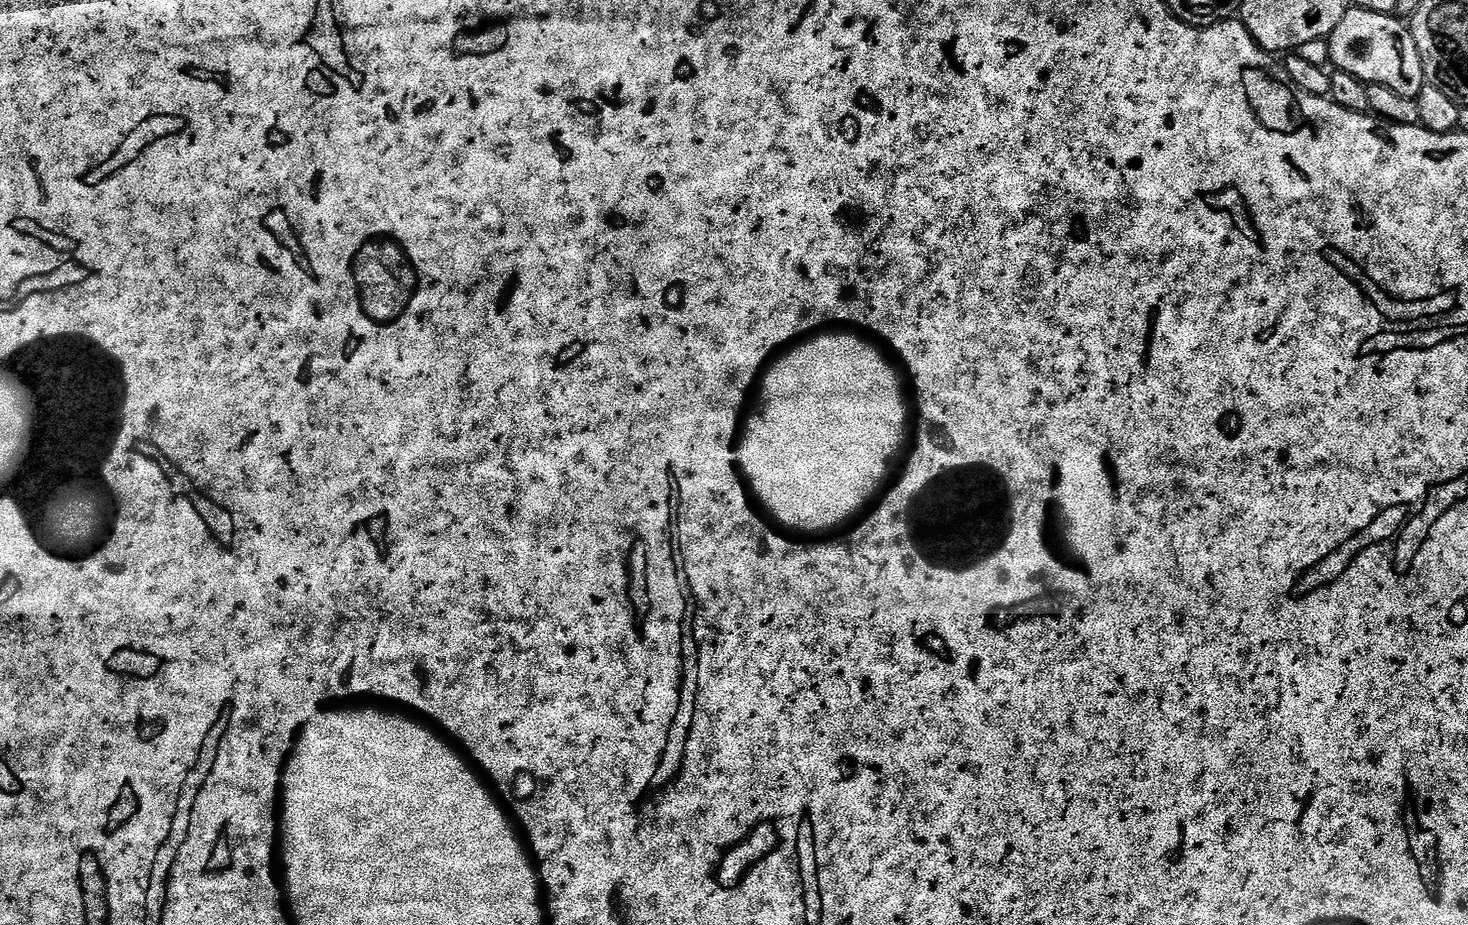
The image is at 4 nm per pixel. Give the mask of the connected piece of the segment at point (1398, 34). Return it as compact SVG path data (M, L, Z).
M1349 7L1327 41L1331 67L1352 75L1365 85L1381 84L1398 94L1415 98L1426 83L1412 29L1395 15L1374 14L1370 10Z

